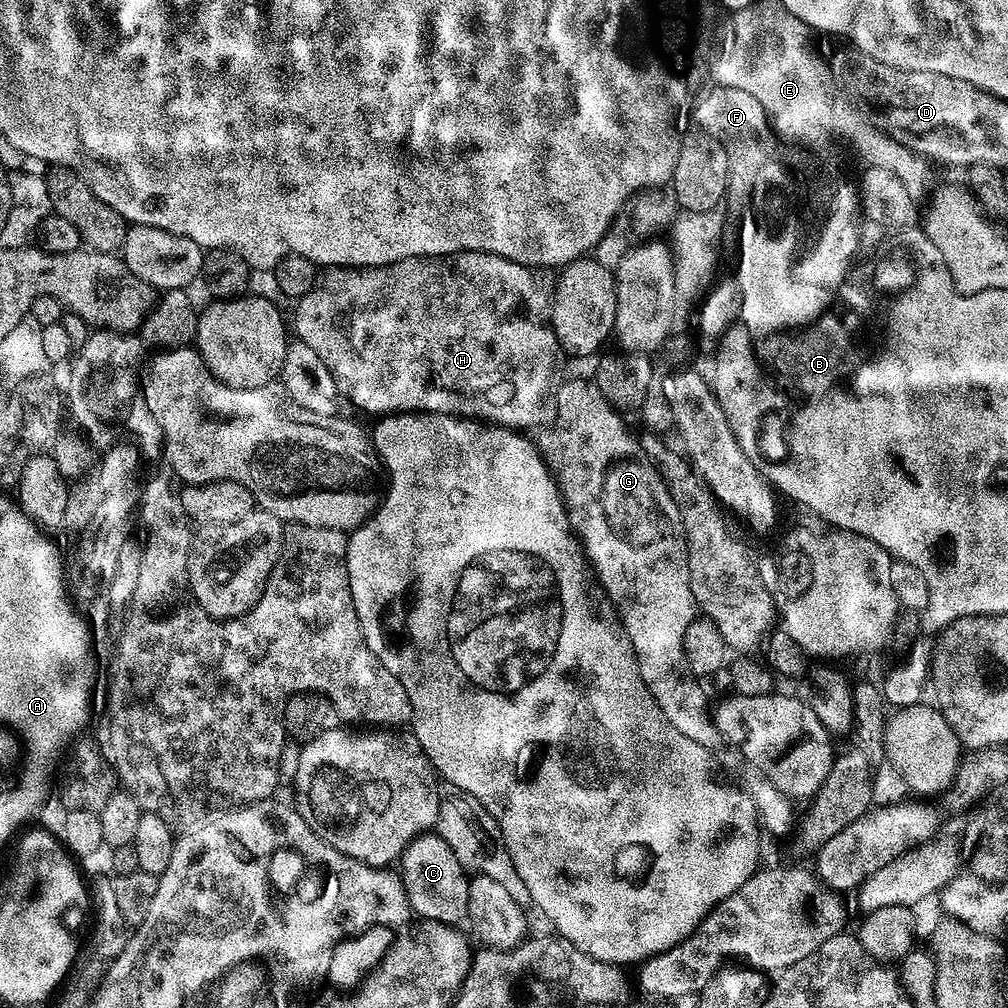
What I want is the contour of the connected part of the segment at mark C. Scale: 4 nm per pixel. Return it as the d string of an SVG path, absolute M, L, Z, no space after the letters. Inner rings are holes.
M425 834L410 841L404 853L400 855L398 875L413 913L421 921L453 926L460 926L460 923L463 925L467 921L470 876L462 862L454 858L454 850L450 850L450 846L446 846L440 836Z

